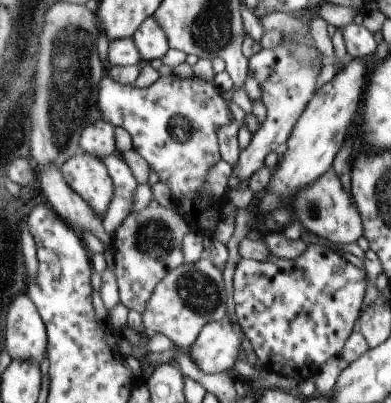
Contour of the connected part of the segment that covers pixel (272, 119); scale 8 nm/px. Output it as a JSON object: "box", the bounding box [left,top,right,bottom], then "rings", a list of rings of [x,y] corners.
{"box":[231,42,323,180],"rings":[[[282,42],[270,50],[261,49],[247,59],[247,72],[250,72],[252,78],[258,82],[265,118],[258,130],[252,133],[246,148],[239,150],[238,162],[231,167],[231,174],[234,174],[238,180],[249,180],[256,170],[262,168],[265,155],[283,149],[296,120],[300,118],[302,110],[306,108],[306,102],[316,92],[315,81],[323,64],[312,66],[312,62],[298,62],[290,54],[292,48],[296,48],[296,46],[292,46],[290,42]]]}

